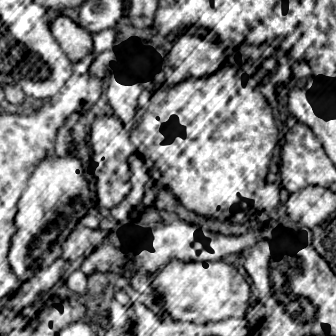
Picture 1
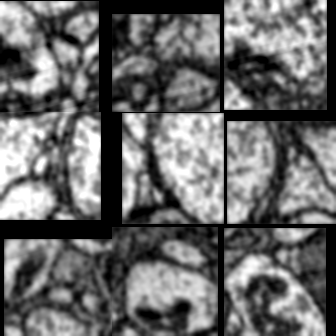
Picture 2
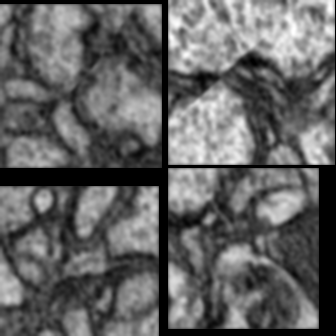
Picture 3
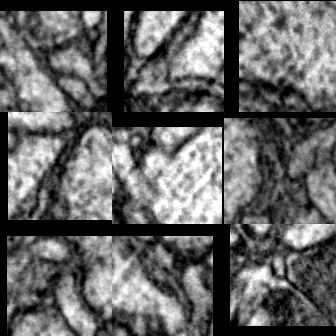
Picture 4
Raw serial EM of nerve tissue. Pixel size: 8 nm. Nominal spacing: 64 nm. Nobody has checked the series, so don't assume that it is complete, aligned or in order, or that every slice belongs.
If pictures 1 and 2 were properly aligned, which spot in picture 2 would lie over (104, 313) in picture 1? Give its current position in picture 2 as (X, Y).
(95, 334)

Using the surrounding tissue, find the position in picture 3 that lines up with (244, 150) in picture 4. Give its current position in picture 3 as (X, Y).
(235, 119)

